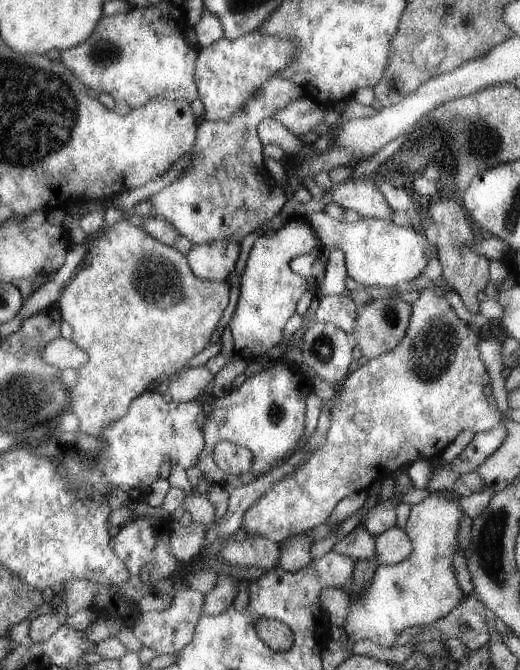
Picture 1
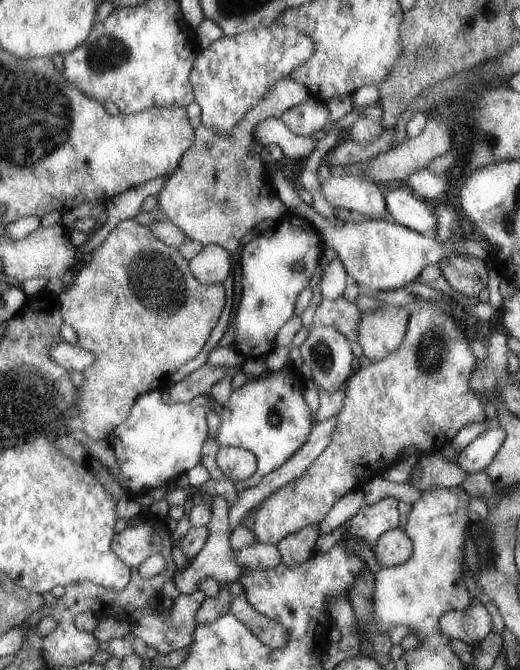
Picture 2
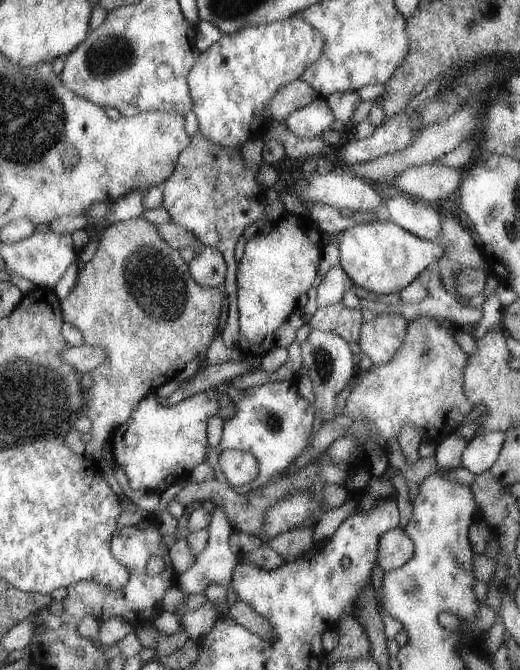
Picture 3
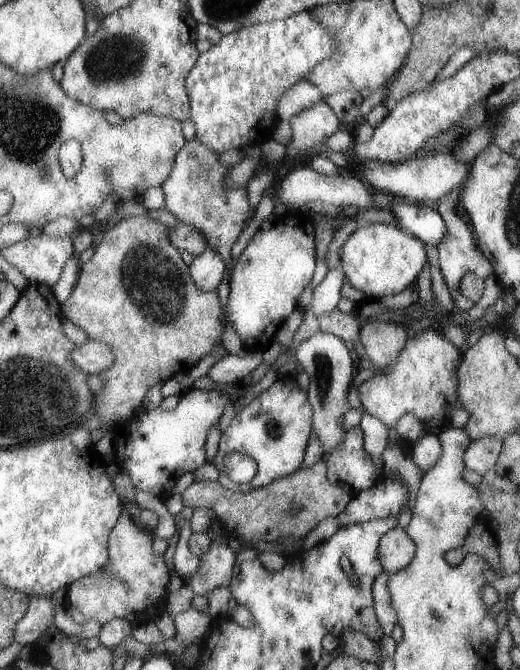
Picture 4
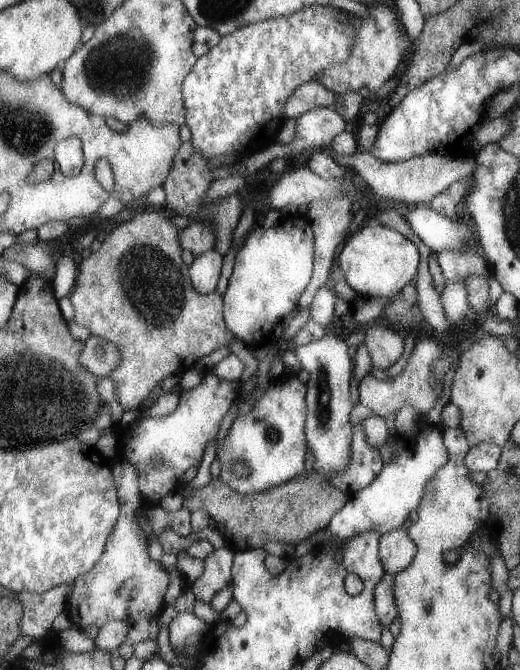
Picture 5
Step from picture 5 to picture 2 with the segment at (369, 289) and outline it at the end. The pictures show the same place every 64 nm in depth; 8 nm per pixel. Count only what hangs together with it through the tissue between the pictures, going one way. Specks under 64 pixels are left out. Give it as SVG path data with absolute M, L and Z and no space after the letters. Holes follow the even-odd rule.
M266 165L266 168L270 177L273 177L273 188L278 194L278 198L286 205L290 214L300 215L300 217L304 217L313 224L324 247L336 250L345 271L356 280L358 285L364 284L382 292L405 288L410 282L418 280L420 272L426 266L439 262L442 258L450 256L452 252L472 255L482 260L493 258L495 253L495 248L488 241L481 240L478 242L467 237L459 238L453 243L451 242L449 245L444 246L442 242L424 236L415 230L410 230L405 226L400 226L388 217L382 219L366 218L362 222L324 218L302 200L285 179L281 170L274 167L274 165Z

